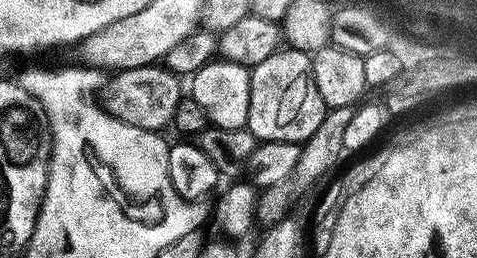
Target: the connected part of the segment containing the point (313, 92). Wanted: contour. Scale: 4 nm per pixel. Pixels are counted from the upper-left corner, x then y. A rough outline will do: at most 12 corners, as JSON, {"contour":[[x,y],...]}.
{"contour":[[290,47],[251,69],[246,129],[304,143],[328,112],[312,54]]}

